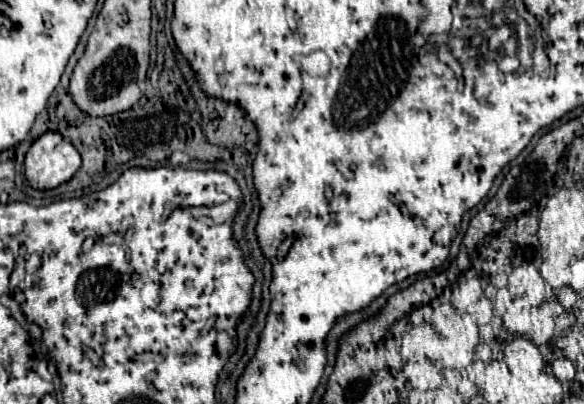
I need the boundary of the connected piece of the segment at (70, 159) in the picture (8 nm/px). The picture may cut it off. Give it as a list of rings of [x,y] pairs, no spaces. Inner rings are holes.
[[[47,132],[35,140],[25,156],[25,178],[35,190],[51,190],[71,180],[81,168],[81,156],[57,132]]]

